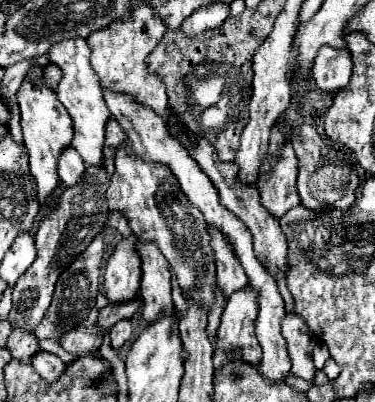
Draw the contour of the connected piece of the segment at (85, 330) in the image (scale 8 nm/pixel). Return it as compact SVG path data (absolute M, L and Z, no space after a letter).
M97 307L89 311L89 317L77 325L77 329L71 329L61 337L61 347L75 355L85 355L89 351L97 351L101 347L101 337L97 337Z

